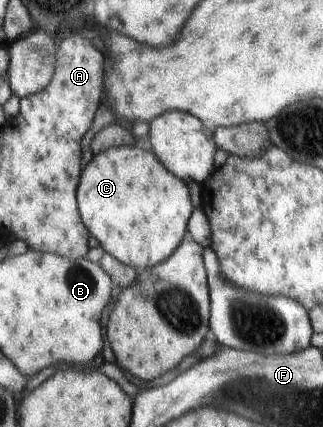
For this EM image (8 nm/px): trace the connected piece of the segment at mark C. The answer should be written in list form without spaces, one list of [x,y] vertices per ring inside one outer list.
[[[140,144],[112,147],[93,157],[81,180],[79,207],[101,246],[134,268],[152,268],[172,257],[194,208],[188,185]]]

